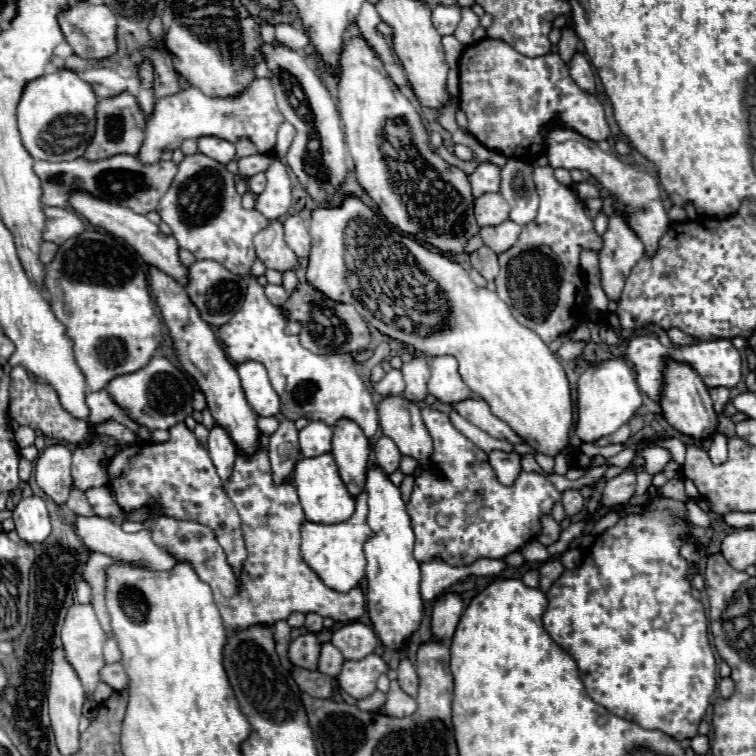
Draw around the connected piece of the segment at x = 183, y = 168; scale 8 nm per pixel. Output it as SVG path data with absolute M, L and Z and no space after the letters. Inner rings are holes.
M203 153L187 155L179 163L179 171L169 191L161 197L157 213L171 227L179 249L195 253L197 259L213 259L239 277L247 277L255 261L253 237L269 225L263 215L241 207L241 195L235 191L235 175Z

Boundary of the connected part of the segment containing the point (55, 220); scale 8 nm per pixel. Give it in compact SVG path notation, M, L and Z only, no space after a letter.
M45 207L45 231L43 239L53 241L57 245L65 243L67 239L85 231L81 217L73 209L59 209L59 207Z

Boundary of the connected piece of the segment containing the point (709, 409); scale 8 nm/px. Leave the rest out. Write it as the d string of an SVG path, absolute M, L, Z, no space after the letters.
M667 363L667 371L663 373L667 383L663 387L663 399L661 399L661 409L663 409L663 417L667 419L667 423L677 429L683 435L689 435L693 439L705 441L711 439L717 431L717 415L713 409L713 401L711 395L707 391L707 387L703 387L703 381L699 379L699 375L695 375L695 371L691 371L691 367L683 367L683 363Z

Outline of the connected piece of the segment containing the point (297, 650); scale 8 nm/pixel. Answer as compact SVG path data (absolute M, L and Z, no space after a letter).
M305 633L291 641L289 645L289 661L297 667L303 669L317 669L317 659L319 659L319 641L313 633Z

